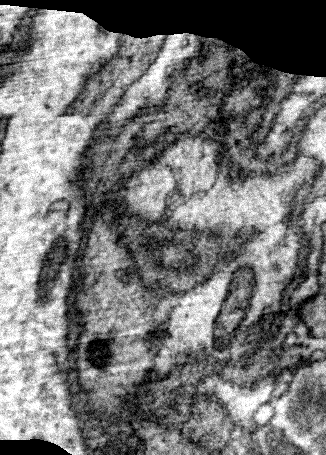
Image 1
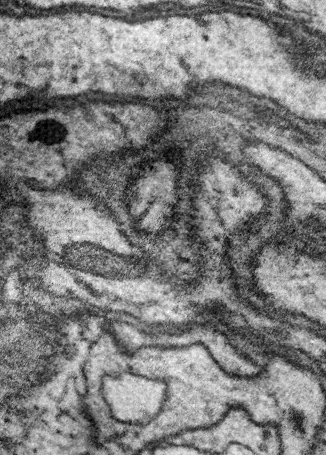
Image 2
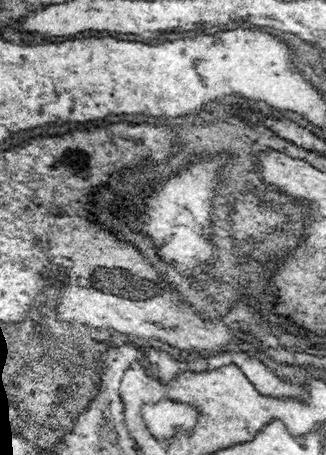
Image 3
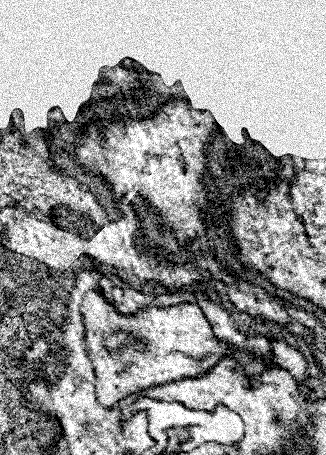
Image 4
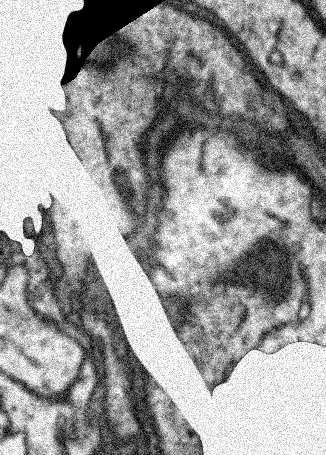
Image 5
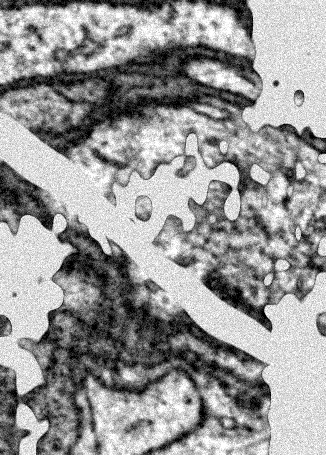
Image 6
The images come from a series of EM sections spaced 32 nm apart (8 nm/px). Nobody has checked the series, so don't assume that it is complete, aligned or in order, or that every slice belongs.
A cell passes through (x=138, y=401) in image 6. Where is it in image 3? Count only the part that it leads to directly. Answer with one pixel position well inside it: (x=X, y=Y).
(x=232, y=410)

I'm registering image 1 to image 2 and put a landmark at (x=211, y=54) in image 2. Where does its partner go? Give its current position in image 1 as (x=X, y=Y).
(x=37, y=184)

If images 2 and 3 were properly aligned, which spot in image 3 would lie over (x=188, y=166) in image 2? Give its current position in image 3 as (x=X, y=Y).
(x=215, y=186)

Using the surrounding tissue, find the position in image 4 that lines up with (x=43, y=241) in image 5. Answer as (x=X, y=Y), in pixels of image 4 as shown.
(x=82, y=265)

